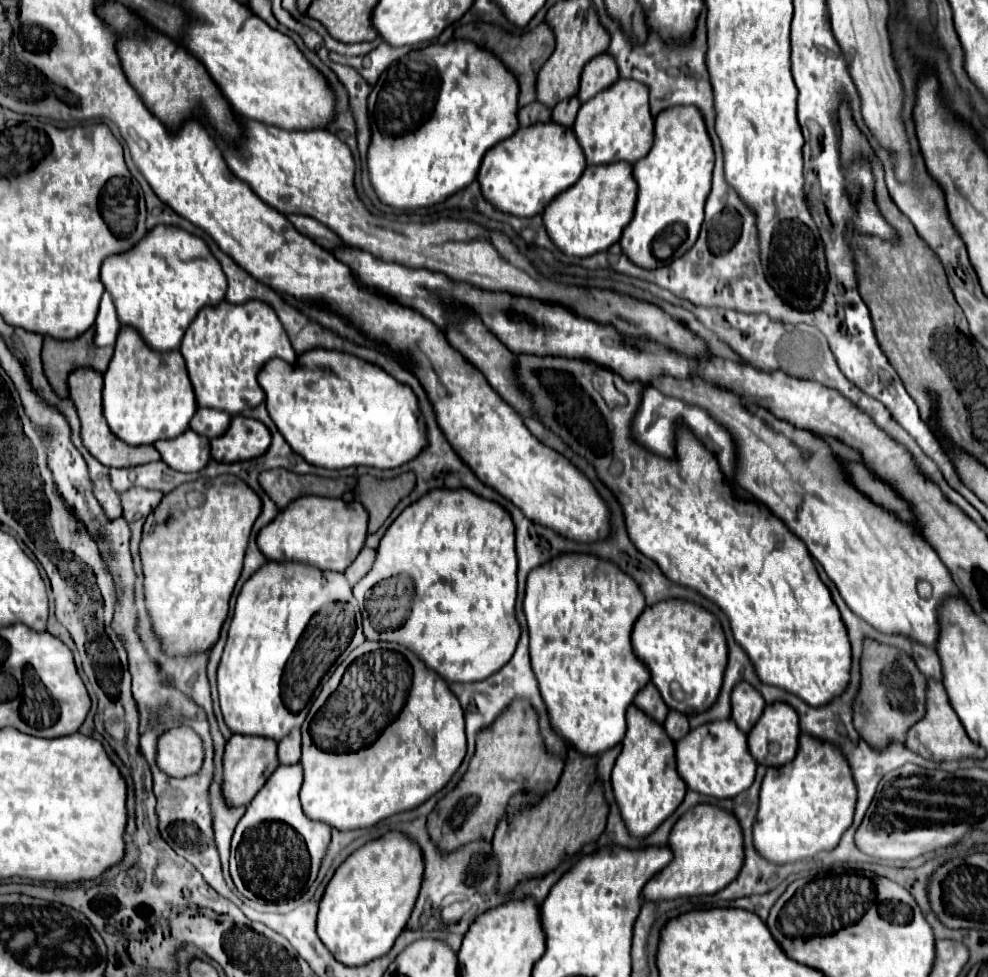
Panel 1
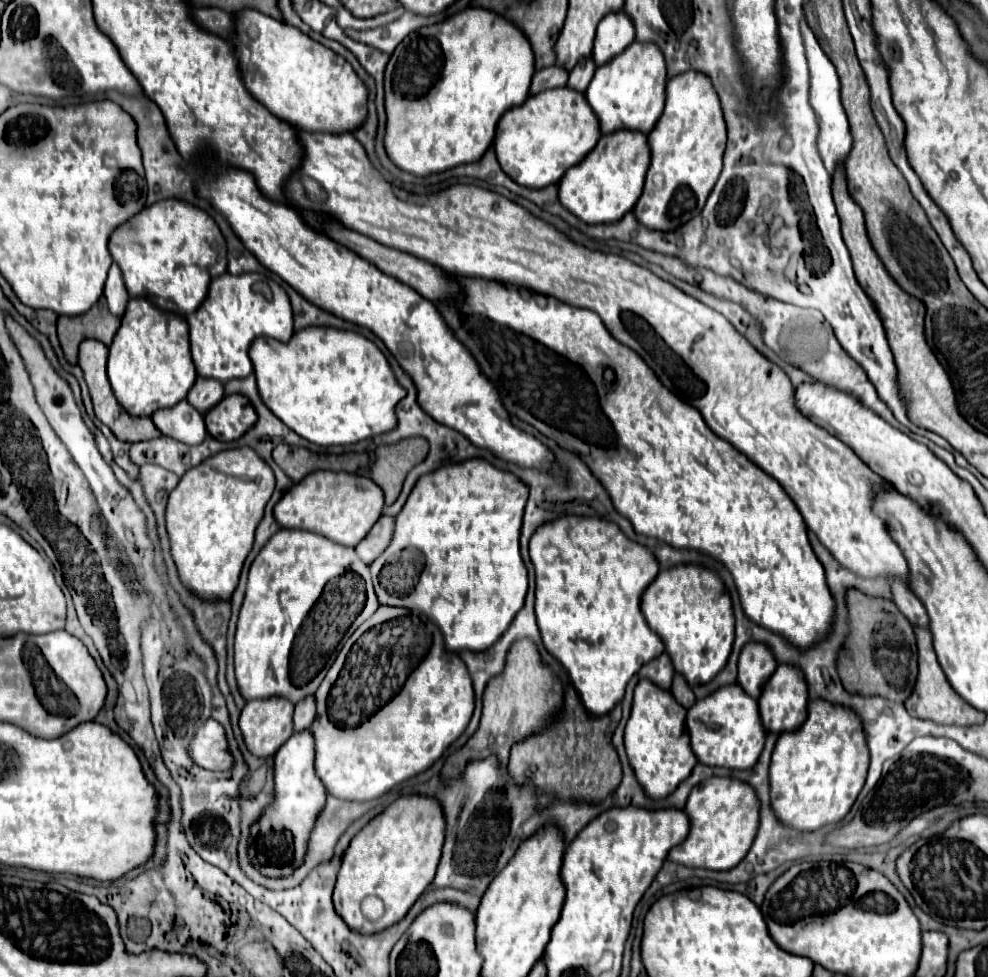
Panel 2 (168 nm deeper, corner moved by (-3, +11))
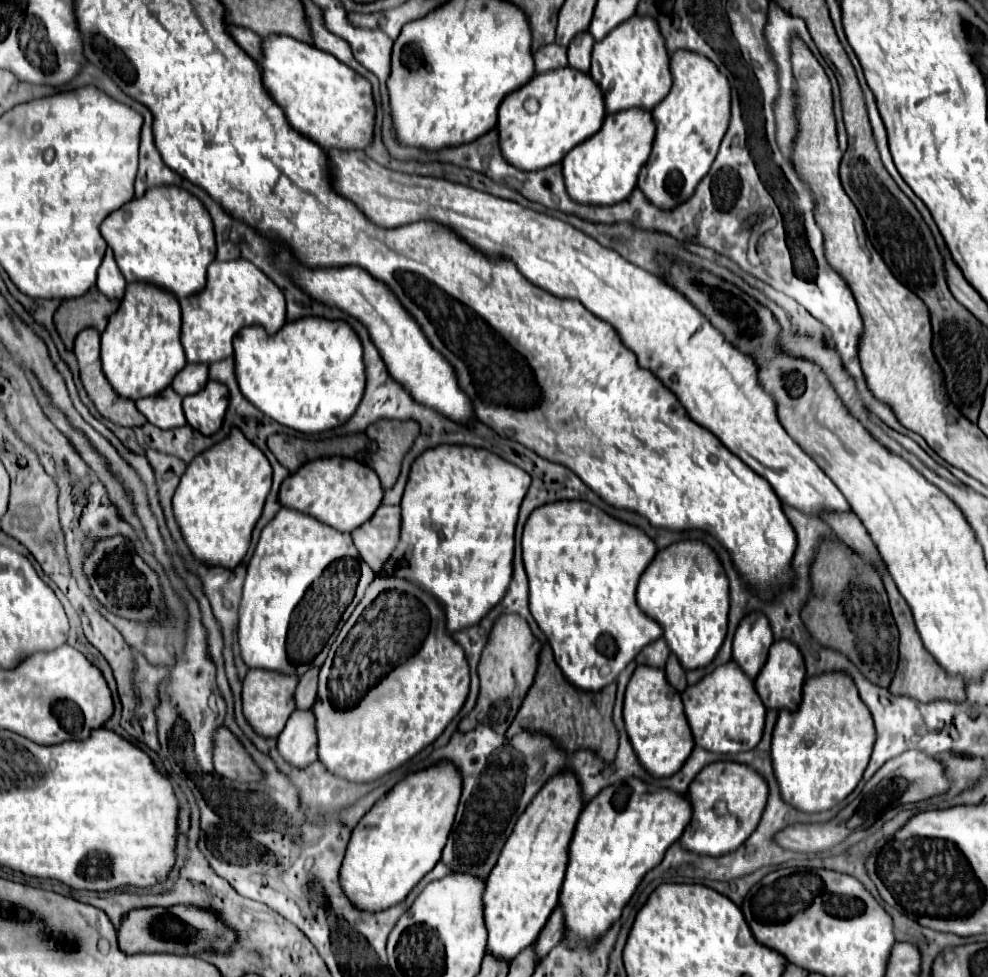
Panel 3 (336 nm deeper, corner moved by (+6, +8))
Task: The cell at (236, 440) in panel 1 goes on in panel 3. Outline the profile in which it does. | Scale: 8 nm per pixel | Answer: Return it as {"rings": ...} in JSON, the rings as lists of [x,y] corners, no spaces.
{"rings":[[[210,379],[198,393],[188,395],[182,403],[186,421],[202,435],[212,435],[220,429],[228,409],[228,389],[224,383]]]}

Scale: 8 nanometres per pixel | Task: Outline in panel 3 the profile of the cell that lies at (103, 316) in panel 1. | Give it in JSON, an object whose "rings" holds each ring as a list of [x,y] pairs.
{"rings":[[[108,249],[104,255],[104,261],[98,269],[98,279],[96,279],[96,287],[108,297],[108,299],[122,299],[124,297],[124,289],[126,289],[126,279],[122,277],[116,261],[114,261],[114,253]]]}

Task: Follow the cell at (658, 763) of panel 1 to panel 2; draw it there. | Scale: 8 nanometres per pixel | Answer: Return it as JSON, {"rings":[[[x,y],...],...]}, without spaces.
{"rings":[[[639,680],[635,686],[633,710],[625,726],[625,752],[639,786],[651,800],[663,800],[673,794],[695,768],[695,754],[687,744],[685,714],[687,710],[675,702],[671,692],[659,692],[647,680]]]}

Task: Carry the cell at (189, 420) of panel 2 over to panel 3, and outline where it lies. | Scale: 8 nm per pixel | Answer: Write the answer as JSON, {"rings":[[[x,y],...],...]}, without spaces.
{"rings":[[[166,387],[162,393],[154,397],[138,399],[136,407],[150,423],[154,423],[160,429],[174,429],[186,425],[182,411],[182,397],[178,397],[172,387]]]}

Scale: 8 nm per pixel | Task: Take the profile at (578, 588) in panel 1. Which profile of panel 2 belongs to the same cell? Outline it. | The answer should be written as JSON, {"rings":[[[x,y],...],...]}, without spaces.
{"rings":[[[563,516],[563,520],[539,528],[531,538],[529,554],[535,566],[535,616],[543,646],[567,670],[585,710],[591,716],[607,716],[623,702],[625,688],[633,674],[665,650],[639,610],[641,594],[659,574],[659,564],[655,564],[647,548],[627,540],[617,524],[581,516]]]}

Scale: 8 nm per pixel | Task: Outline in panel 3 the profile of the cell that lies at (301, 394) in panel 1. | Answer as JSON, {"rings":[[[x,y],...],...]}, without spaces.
{"rings":[[[302,317],[302,319],[296,319],[296,321],[290,321],[286,323],[276,335],[266,335],[264,327],[260,325],[248,325],[248,327],[242,327],[242,331],[238,331],[238,335],[234,337],[234,371],[236,371],[236,381],[238,381],[238,387],[242,391],[242,395],[254,405],[258,407],[262,413],[266,413],[268,417],[272,417],[274,421],[286,425],[286,427],[292,427],[296,431],[302,431],[302,433],[320,433],[320,431],[326,431],[326,429],[332,429],[332,427],[338,427],[342,423],[346,423],[360,399],[362,399],[362,393],[364,393],[364,359],[362,359],[362,343],[358,339],[358,335],[354,333],[354,329],[342,321],[342,319],[324,319],[324,317]]]}

